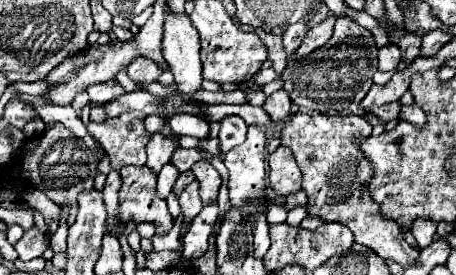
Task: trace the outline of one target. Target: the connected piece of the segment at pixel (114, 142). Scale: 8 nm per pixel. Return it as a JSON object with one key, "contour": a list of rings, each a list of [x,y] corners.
{"contour":[[[125,112],[117,118],[107,118],[103,122],[89,122],[89,134],[105,148],[111,158],[111,166],[121,170],[121,166],[145,162],[145,144],[149,132],[143,128],[145,114]]]}

